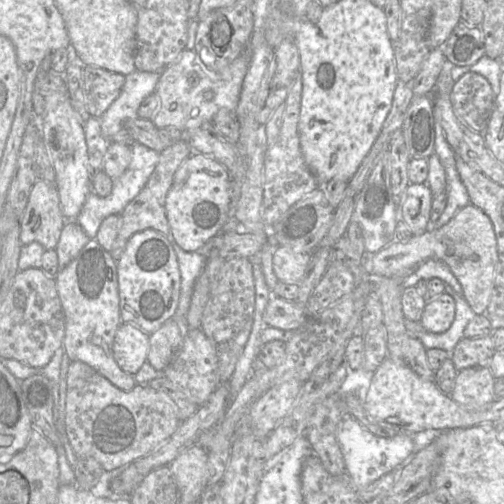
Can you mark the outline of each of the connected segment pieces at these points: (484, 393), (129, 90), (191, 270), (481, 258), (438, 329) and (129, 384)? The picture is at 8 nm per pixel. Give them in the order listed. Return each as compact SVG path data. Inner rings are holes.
M474 366L458 372L450 397L468 407L481 407L496 399L496 378L489 367Z
M134 70L125 76L125 83L119 96L100 118L103 138L110 143L111 138L124 128L129 119L138 118L138 108L153 92L161 72Z
M175 238L171 244L177 256L181 274L180 298L176 313L171 319L175 319L183 327L186 327L185 318L189 310L194 285L204 269L207 258L199 252L187 252L183 250Z
M469 203L442 227L430 227L422 234L413 235L408 241L395 240L374 254L366 253L363 266L369 276L393 277L401 270L415 269L428 259L438 259L447 264L460 282L463 289L463 297L466 299L472 310L476 314L486 313L494 286L498 250L492 221L482 209Z
M444 292L427 300L420 323L428 332L444 333L451 327L455 314L455 300L447 292Z
M90 239L66 267L58 270L55 281L65 318L63 346L69 360L85 363L118 389L131 391L136 385L134 376L124 372L117 365L112 351L115 333L122 323L116 260L96 239Z

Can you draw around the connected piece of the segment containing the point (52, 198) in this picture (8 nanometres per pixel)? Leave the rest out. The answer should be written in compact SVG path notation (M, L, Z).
M38 179L20 218L21 243L39 242L46 250L54 249L66 222L55 183Z

